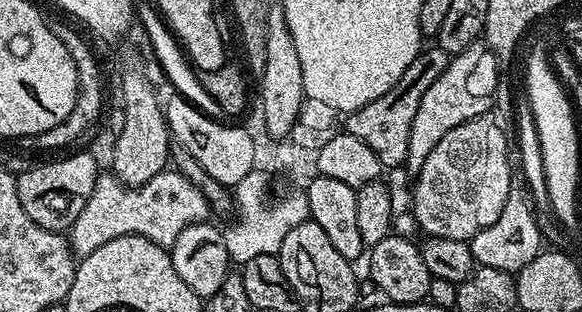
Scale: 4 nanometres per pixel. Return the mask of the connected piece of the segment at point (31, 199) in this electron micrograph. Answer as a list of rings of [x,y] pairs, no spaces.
[[[73,152],[66,154],[71,156],[66,156],[63,160],[50,160],[47,164],[35,163],[27,172],[17,173],[18,201],[20,206],[24,206],[24,214],[28,214],[32,222],[36,222],[41,228],[47,228],[50,232],[65,233],[73,226],[76,218],[80,218],[80,210],[88,206],[88,198],[92,198],[92,190],[100,175],[100,169],[92,153]]]

